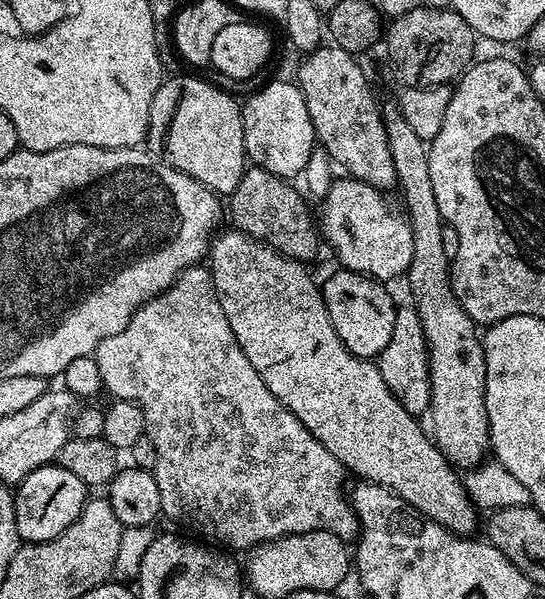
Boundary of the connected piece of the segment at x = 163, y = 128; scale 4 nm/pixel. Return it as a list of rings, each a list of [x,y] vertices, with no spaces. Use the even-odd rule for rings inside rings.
[[[174,76],[163,79],[150,103],[150,129],[146,131],[148,148],[153,155],[168,166],[196,178],[204,187],[217,192],[219,197],[229,197],[236,190],[243,172],[248,167],[244,146],[242,104],[234,101],[222,88],[201,80],[198,76]]]

